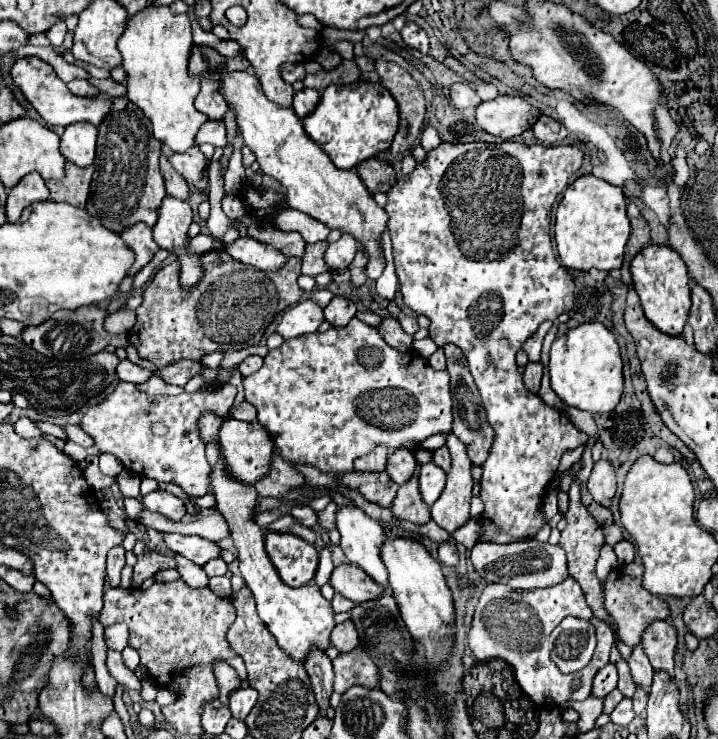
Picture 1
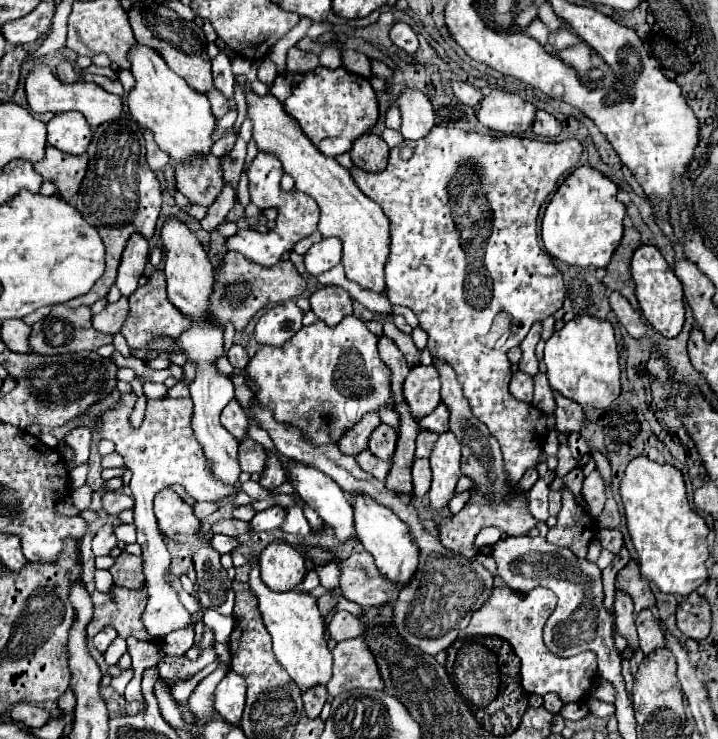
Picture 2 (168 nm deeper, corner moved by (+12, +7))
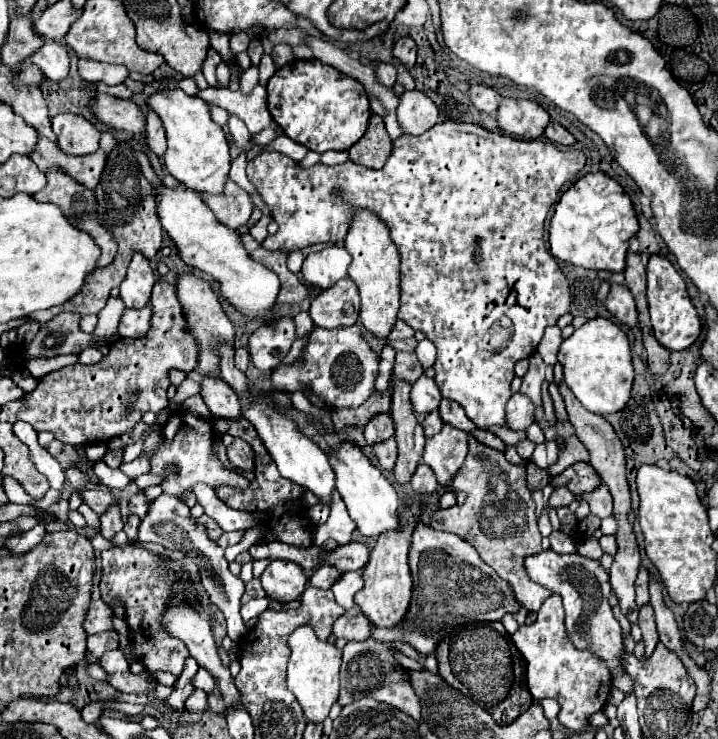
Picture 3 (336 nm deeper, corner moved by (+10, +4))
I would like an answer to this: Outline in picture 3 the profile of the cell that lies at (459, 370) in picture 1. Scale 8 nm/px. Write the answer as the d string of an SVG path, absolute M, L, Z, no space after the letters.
M468 436L468 456L454 476L452 488L464 490L466 502L435 512L430 521L432 528L452 532L472 544L482 560L494 568L502 580L512 584L518 602L528 610L538 610L542 600L552 592L534 584L524 572L524 558L542 550L542 536L536 526L536 504L526 486L526 468L512 466L504 458L504 452Z

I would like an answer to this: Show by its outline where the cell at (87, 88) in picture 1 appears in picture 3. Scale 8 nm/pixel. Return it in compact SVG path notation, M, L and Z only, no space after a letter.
M46 42L34 56L30 56L30 60L38 64L42 72L46 74L46 78L50 78L52 82L60 82L68 76L70 58L68 58L68 50L64 44Z

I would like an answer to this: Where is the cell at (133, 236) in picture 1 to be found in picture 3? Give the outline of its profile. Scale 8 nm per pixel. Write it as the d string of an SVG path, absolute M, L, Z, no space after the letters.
M136 252L132 256L130 266L128 266L126 278L118 286L120 298L124 300L126 308L142 308L142 306L146 306L146 302L150 300L150 292L152 292L154 282L156 282L154 270L150 268L148 260L140 252Z

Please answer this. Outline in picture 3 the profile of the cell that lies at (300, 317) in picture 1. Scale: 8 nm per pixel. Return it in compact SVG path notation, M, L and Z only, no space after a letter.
M282 316L270 324L262 324L248 342L248 352L252 364L258 370L274 370L288 354L292 342L296 340L296 324L290 316Z

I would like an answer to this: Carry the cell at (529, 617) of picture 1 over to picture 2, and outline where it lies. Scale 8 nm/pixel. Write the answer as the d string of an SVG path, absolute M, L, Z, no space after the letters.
M494 587L490 601L486 601L484 607L476 611L476 615L472 617L466 629L466 637L496 635L506 639L512 645L514 653L520 657L522 687L526 693L546 695L552 691L562 699L562 703L576 703L596 685L597 659L592 651L585 651L569 658L558 657L548 651L548 647L542 641L542 629L548 617L552 615L554 607L556 607L556 595L546 587L536 587L526 595L520 595L510 589Z

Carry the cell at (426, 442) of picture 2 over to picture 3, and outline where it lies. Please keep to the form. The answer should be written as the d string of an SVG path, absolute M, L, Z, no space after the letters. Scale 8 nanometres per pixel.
M438 410L430 412L430 414L426 416L426 420L424 420L422 426L424 426L424 434L426 434L426 438L438 434L438 432L442 430L442 420L440 420L440 416L438 416Z

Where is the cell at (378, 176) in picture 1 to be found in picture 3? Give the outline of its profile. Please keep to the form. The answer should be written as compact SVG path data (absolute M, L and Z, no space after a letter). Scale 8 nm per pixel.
M372 114L366 134L348 150L350 160L358 162L366 168L382 168L392 152L392 140L384 130L384 120Z

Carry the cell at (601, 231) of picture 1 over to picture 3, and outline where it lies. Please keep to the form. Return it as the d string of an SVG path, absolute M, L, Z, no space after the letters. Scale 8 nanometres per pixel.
M590 172L576 180L558 200L550 218L548 242L554 258L590 270L622 272L628 240L638 232L636 212L624 188L602 172Z

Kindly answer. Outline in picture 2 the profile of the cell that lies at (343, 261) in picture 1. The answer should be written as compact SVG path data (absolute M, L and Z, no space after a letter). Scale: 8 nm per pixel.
M336 237L322 239L320 243L312 245L308 249L308 253L304 255L306 271L314 277L336 267L340 263L340 259L342 259L342 245L340 245L340 239L336 239Z

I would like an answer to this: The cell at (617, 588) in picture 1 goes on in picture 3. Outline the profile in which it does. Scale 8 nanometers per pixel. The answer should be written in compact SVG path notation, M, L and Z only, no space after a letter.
M640 568L638 578L636 578L636 604L644 606L646 602L650 602L650 594L648 594L648 570Z

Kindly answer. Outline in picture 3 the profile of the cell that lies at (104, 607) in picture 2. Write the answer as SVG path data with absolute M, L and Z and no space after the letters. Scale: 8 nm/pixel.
M96 600L90 604L88 608L88 616L86 616L86 622L84 622L84 630L88 634L96 634L96 632L106 632L106 630L112 630L112 610L108 604L104 604L102 600Z

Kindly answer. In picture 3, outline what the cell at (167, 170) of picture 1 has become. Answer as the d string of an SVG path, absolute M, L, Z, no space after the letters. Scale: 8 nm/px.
M148 112L148 116L146 116L146 144L158 158L164 156L164 152L166 152L164 126L154 112Z

